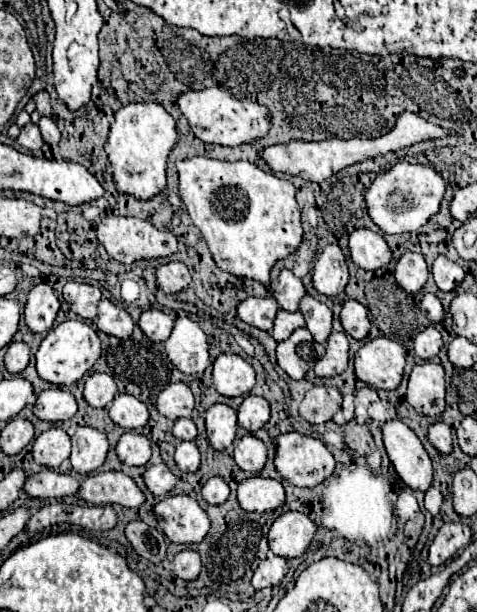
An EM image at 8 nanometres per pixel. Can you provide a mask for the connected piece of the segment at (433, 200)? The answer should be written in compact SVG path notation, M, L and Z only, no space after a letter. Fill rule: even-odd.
M397 163L389 171L377 175L365 193L365 203L369 217L383 233L407 233L425 225L439 211L443 195L445 181L435 167Z

